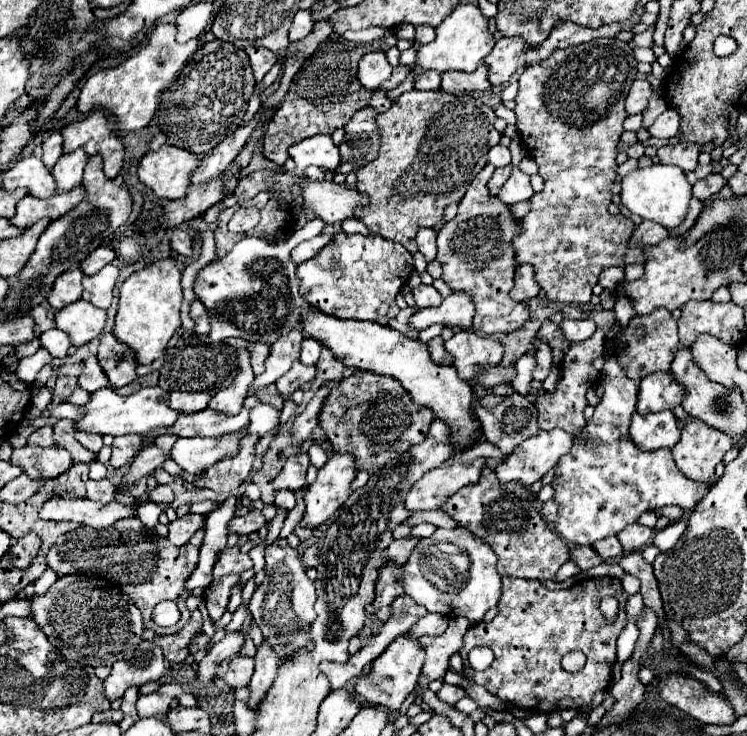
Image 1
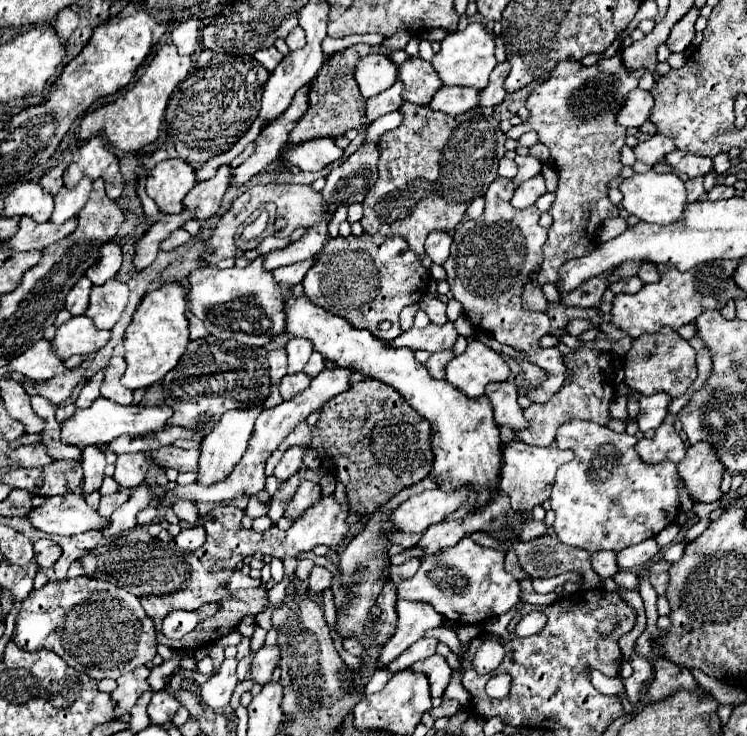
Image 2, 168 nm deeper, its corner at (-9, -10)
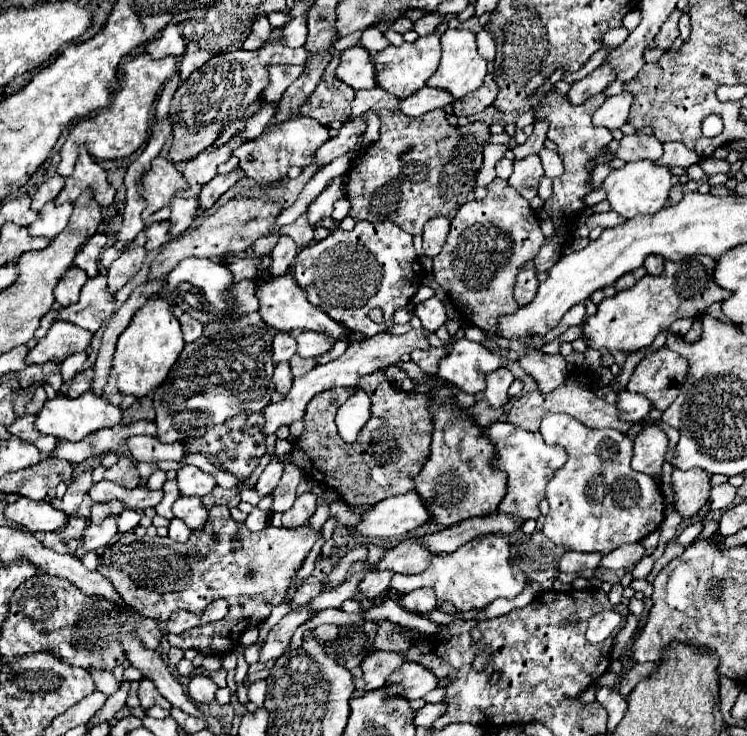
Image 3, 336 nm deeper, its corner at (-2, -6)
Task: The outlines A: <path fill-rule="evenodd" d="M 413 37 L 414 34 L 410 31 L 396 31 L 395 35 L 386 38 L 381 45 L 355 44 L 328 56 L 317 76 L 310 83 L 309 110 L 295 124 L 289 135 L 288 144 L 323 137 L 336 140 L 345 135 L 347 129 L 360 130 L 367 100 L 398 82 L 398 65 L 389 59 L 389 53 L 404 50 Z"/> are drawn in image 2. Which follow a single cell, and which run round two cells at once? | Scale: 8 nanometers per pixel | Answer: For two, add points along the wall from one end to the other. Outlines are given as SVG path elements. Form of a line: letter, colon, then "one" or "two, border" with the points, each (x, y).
A: two, border (387, 55), (364, 54), (353, 67), (352, 77), (358, 90), (367, 99)

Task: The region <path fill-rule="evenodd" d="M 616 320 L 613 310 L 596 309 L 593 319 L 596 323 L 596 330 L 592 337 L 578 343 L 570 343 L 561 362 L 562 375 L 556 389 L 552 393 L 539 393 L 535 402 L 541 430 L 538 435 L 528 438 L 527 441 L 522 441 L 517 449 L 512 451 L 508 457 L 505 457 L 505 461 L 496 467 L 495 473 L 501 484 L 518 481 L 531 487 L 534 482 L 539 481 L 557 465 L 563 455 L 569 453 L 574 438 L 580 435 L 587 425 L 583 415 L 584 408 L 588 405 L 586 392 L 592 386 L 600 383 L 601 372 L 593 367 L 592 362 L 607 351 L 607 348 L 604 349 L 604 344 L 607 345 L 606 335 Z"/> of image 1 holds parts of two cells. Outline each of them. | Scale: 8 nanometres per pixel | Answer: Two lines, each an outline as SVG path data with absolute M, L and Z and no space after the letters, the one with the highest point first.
M596 309L596 315L593 321L596 323L596 330L592 337L585 341L578 343L570 343L568 351L564 355L561 362L562 375L556 385L554 392L542 392L539 393L537 401L535 402L536 409L538 409L538 422L541 430L552 430L560 428L570 435L580 435L581 431L587 425L587 421L583 415L584 408L588 405L586 398L586 392L592 386L600 383L601 372L593 367L593 361L607 351L604 349L604 344L607 345L608 331L612 329L612 325L616 323L615 314L613 310Z
M560 428L540 430L538 435L522 441L505 461L496 467L500 483L518 481L525 486L543 478L563 455L569 453L574 436Z

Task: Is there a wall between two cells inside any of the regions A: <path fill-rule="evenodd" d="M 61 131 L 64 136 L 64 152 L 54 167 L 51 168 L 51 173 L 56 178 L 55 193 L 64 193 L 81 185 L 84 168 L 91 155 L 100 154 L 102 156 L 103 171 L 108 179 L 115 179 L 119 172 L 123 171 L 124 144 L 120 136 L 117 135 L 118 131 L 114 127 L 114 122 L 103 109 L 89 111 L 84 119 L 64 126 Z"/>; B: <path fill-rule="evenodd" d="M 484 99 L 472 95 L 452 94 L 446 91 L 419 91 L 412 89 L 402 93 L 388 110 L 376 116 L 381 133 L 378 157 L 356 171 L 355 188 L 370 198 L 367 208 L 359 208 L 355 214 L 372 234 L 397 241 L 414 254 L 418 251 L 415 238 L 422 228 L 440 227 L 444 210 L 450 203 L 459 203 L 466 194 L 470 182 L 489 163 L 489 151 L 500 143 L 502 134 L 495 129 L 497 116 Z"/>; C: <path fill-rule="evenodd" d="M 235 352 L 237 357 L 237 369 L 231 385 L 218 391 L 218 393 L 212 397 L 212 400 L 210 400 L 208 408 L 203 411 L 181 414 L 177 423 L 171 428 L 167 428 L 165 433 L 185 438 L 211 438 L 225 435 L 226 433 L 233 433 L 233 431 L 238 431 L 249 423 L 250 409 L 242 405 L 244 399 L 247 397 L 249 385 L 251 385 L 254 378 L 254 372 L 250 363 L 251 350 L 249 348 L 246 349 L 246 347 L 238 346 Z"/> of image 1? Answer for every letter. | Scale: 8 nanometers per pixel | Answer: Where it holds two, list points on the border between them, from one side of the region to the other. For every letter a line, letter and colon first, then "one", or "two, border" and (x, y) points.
A: two, border (63, 153), (82, 147), (89, 155)
B: one
C: two, border (242, 406), (235, 413), (208, 408)

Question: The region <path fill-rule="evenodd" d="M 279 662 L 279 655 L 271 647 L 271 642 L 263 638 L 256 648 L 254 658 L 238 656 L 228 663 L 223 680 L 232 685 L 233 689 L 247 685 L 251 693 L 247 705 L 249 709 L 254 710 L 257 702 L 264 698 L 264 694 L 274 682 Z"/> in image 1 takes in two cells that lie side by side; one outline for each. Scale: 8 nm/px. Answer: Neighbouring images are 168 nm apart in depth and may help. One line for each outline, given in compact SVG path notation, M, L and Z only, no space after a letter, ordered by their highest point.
M263 638L261 644L256 648L253 660L254 671L250 678L250 684L247 685L251 693L247 705L251 710L254 710L257 702L264 698L264 694L274 682L280 658L276 650L271 647L271 642L268 642L267 638Z
M238 656L228 663L223 680L232 685L233 689L242 688L250 684L254 671L253 657Z

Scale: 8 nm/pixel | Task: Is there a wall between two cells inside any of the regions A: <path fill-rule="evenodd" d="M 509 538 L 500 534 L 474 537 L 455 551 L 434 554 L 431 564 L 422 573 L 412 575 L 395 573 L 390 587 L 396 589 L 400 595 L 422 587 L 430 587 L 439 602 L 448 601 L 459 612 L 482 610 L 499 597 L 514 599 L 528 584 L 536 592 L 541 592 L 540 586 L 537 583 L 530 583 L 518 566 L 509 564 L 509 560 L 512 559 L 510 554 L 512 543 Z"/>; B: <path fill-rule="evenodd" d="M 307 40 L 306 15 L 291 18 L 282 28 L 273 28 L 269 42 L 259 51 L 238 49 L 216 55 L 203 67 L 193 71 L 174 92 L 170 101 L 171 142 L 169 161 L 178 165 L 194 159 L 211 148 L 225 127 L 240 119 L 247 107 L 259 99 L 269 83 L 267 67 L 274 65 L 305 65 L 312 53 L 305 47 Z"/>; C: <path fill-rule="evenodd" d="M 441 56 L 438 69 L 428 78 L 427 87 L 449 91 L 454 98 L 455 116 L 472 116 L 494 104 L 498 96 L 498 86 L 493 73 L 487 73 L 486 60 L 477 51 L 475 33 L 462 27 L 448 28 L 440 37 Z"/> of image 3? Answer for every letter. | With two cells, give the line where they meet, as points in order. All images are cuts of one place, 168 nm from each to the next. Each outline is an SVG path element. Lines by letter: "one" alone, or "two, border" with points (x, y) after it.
A: one
B: two, border (269, 42), (278, 41), (286, 47), (304, 45)
C: two, border (487, 73), (480, 86), (455, 100)

